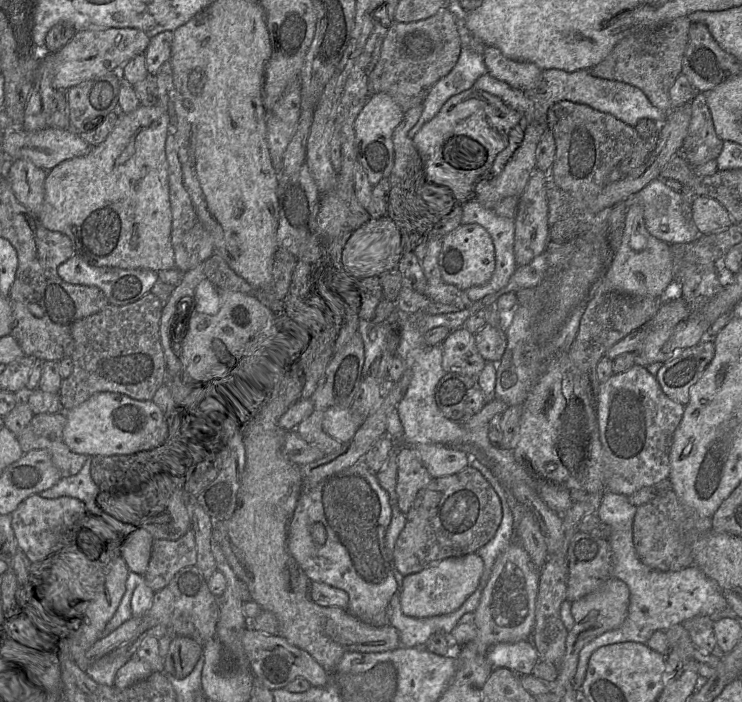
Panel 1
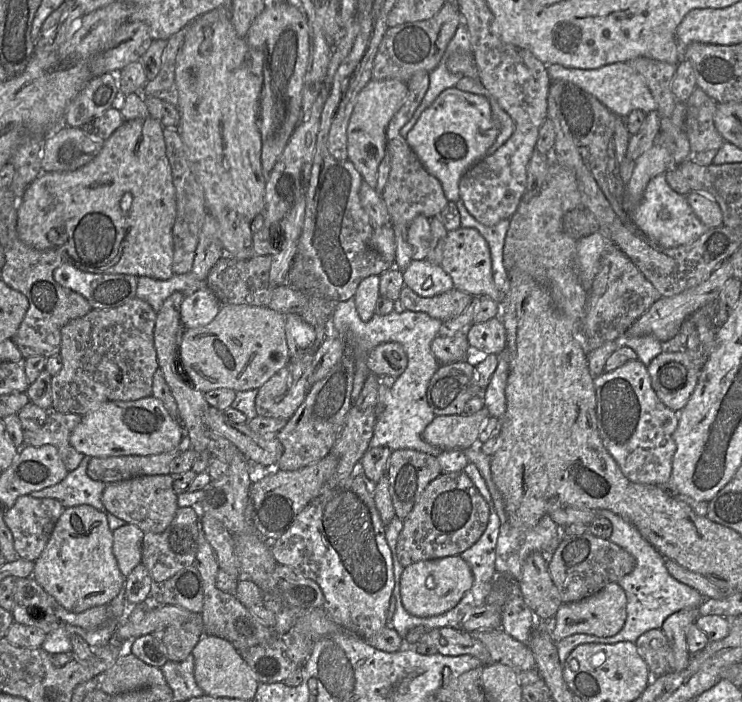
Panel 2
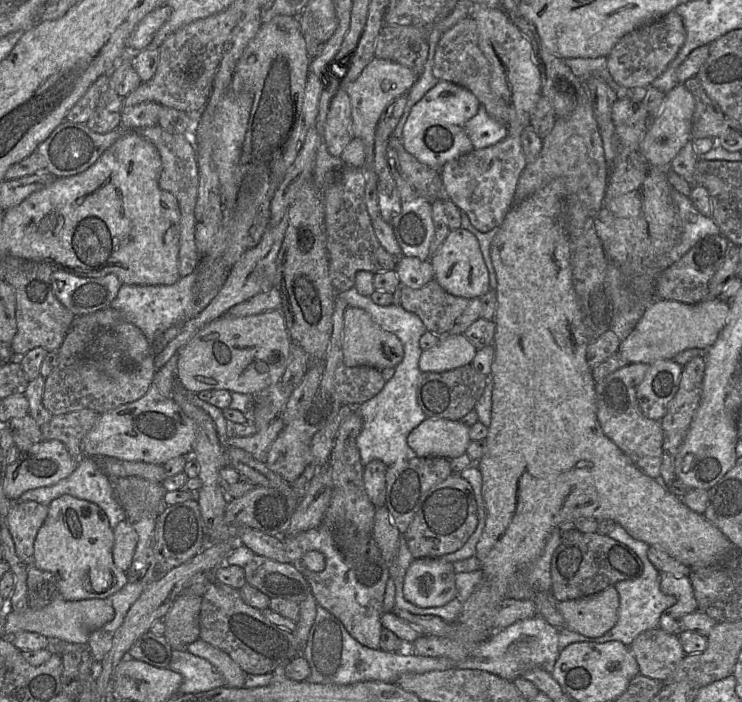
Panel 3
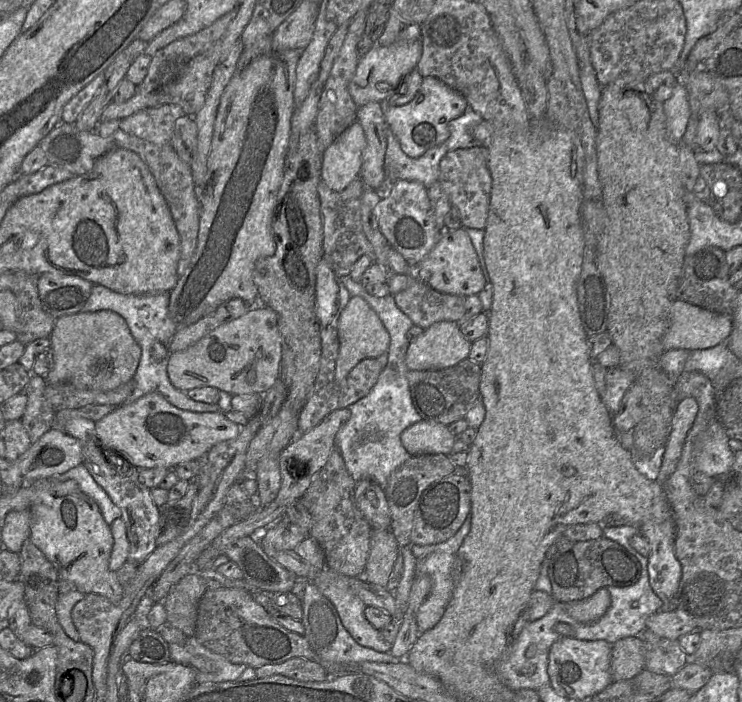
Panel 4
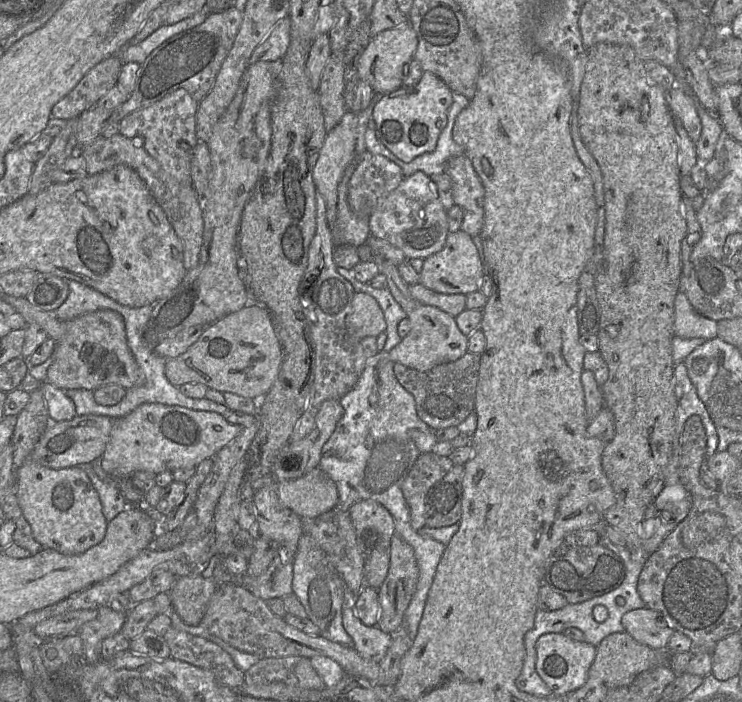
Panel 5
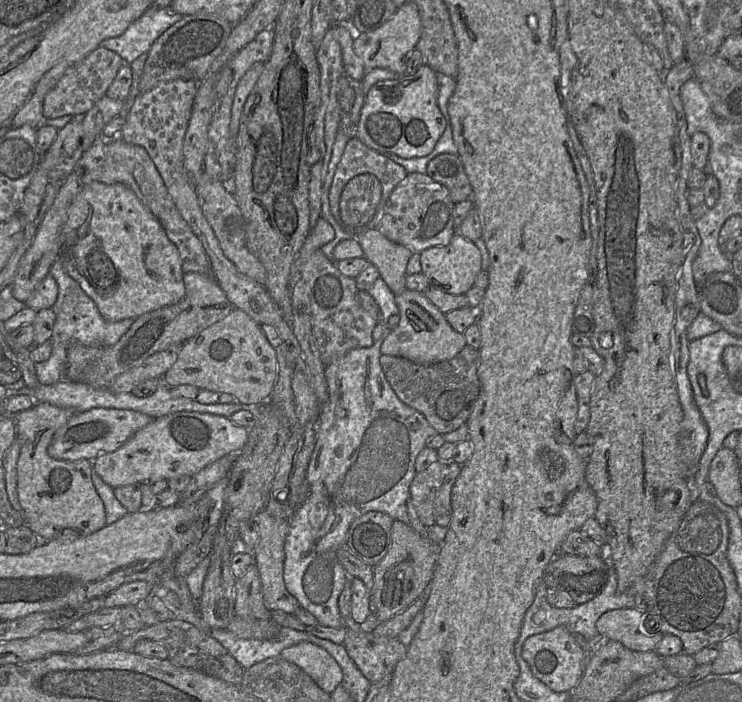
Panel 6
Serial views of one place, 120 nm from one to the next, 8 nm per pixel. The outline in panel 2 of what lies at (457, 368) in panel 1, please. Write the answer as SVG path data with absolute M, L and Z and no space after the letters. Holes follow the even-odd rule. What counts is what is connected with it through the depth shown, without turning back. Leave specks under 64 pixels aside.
M466 330L453 336L437 335L431 343L431 350L440 365L459 362L468 358L476 359L476 356L472 355Z

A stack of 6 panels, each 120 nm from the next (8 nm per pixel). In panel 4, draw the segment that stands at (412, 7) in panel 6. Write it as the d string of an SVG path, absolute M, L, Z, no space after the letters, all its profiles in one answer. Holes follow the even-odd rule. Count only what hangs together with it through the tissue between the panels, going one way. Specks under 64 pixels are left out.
M397 41L389 46L374 45L358 62L356 71L348 84L349 93L357 108L369 102L387 102L394 94L404 90L404 78L414 69L422 54L421 41Z

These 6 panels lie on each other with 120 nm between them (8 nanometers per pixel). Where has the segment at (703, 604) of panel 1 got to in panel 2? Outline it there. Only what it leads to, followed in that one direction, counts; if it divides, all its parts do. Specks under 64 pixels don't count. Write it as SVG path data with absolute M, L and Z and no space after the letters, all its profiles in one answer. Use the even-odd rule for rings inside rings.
M598 509L596 517L605 517L612 524L609 540L630 553L636 560L634 570L617 583L624 589L627 597L627 618L623 628L614 636L597 637L588 634L575 634L556 641L560 661L563 663L573 649L582 644L615 644L623 641L633 642L651 629L660 629L664 621L673 613L686 608L698 608L705 598L695 589L671 576L665 566L666 559L650 545L629 521L610 510Z

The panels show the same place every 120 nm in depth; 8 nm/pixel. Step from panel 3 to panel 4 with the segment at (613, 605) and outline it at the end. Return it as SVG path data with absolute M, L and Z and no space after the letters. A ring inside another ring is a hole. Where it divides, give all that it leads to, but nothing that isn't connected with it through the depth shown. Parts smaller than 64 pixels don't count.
M601 588L593 595L578 601L567 602L567 612L580 623L599 620L611 605L611 595L607 588Z

